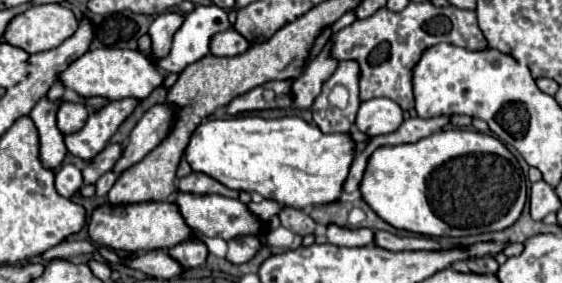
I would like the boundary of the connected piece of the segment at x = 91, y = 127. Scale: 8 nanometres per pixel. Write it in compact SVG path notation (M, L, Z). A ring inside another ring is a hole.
M126 97L118 101L108 101L96 113L92 111L80 131L64 135L66 149L84 161L96 157L106 147L108 139L116 133L116 129L136 109L136 105L140 105L140 99Z

